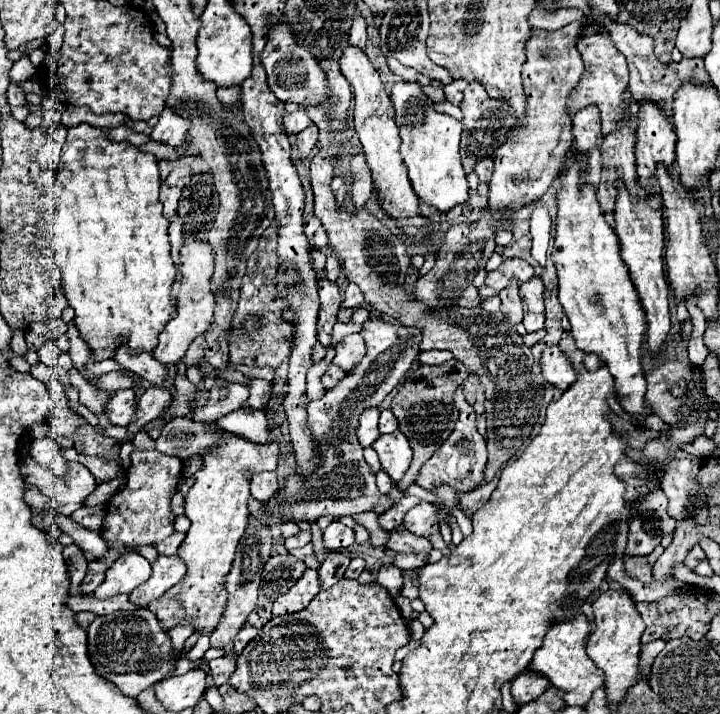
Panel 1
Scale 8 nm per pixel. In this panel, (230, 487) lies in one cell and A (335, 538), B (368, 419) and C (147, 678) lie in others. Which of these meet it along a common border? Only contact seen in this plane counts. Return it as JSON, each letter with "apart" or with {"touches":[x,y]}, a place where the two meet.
{"A":"apart","B":"apart","C":{"touches":[157,620]}}

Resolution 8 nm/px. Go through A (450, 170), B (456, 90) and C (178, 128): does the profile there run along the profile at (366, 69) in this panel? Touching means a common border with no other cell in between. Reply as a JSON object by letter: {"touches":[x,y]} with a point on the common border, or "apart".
{"A":{"touches":[400,145]},"B":"apart","C":"apart"}

